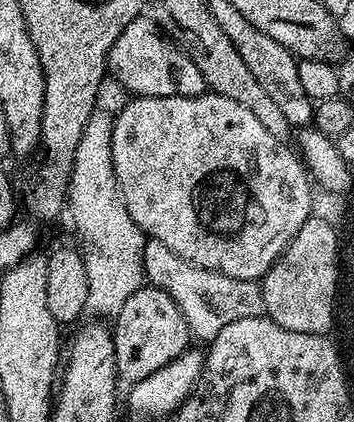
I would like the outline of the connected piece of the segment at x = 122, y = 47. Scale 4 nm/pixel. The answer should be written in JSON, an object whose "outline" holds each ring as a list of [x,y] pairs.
{"outline":[[[149,17],[133,19],[116,37],[116,45],[110,50],[109,74],[129,94],[134,97],[196,97],[207,94],[208,88],[204,77],[200,77],[200,69],[192,65],[192,61],[179,47],[167,39],[161,29]]]}

